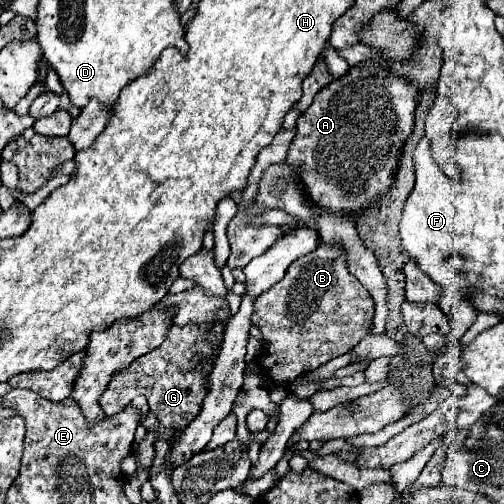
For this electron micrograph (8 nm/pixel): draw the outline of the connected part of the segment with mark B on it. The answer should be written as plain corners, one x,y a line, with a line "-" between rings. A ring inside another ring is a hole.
317,246
307,256
295,260
287,268
283,280
279,280
275,286
259,294
255,300
255,312
251,316
251,324
257,326
263,336
263,352
259,356
259,368
275,386
293,382
299,376
317,370
319,366
327,364
337,356
347,354
353,346
357,346
369,334
369,328
373,328
373,314
375,314
373,298
363,288
363,284
349,274
343,250
333,246

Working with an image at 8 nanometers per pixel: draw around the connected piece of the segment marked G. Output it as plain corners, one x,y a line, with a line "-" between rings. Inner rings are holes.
187,324
181,328
171,326
159,348
133,360
133,364
129,364
113,378
113,384
109,384
101,398
103,410
107,414
117,414
125,410
135,396
143,394
161,424
161,440
171,440
173,428
185,428
197,416
197,412
201,412
201,404
207,392
205,376
201,376
193,364
197,364
201,356
209,360
209,356
215,356
219,352
219,346
213,346
207,340
209,332
215,334
215,338
221,342
225,324

